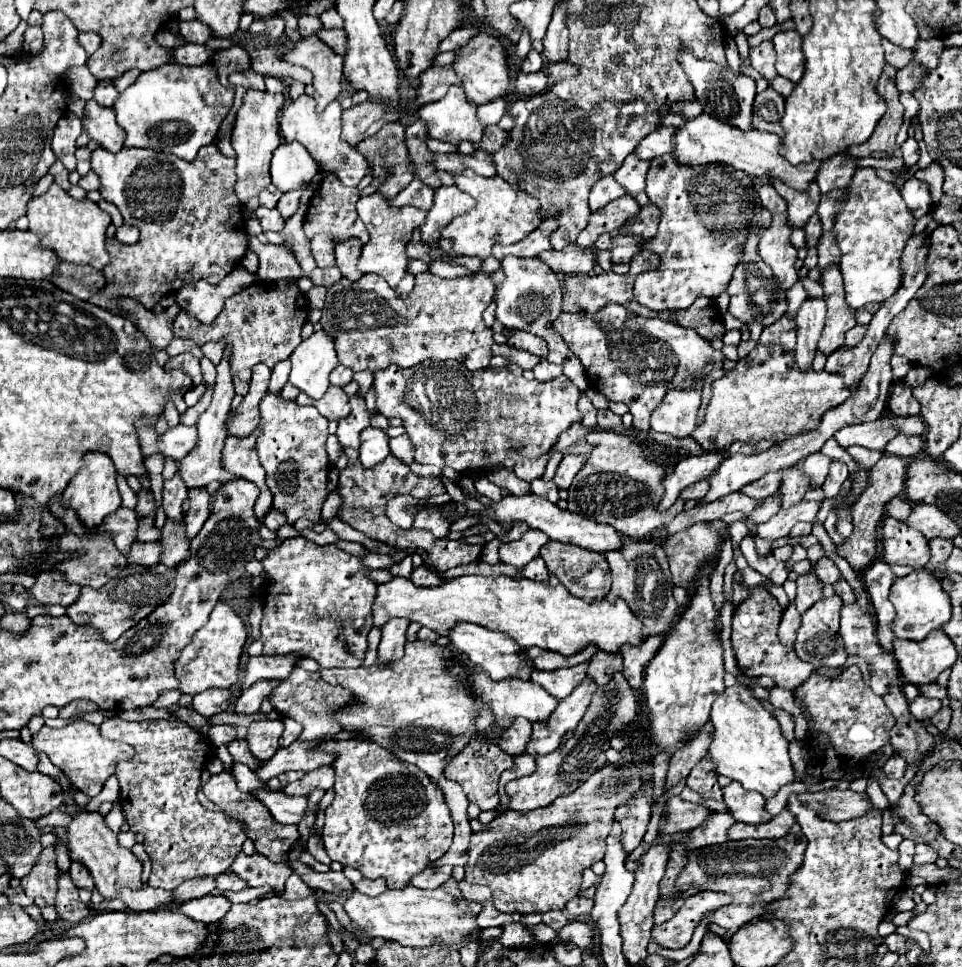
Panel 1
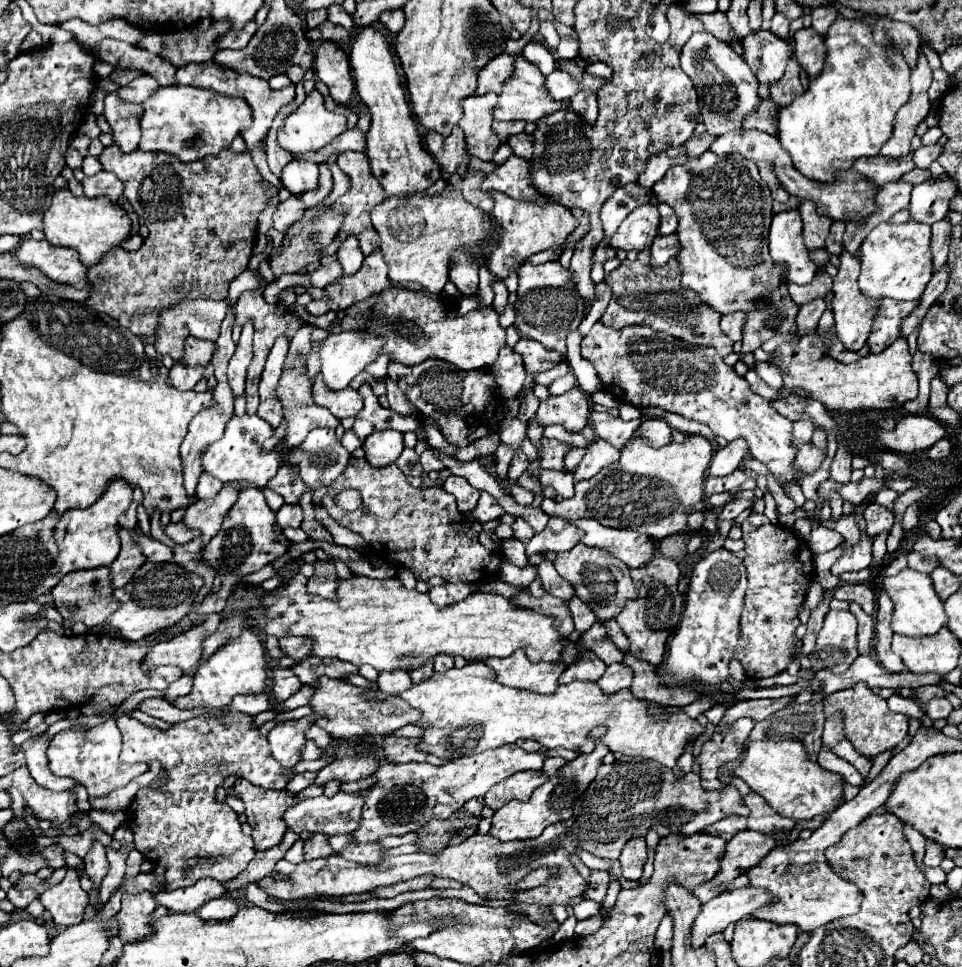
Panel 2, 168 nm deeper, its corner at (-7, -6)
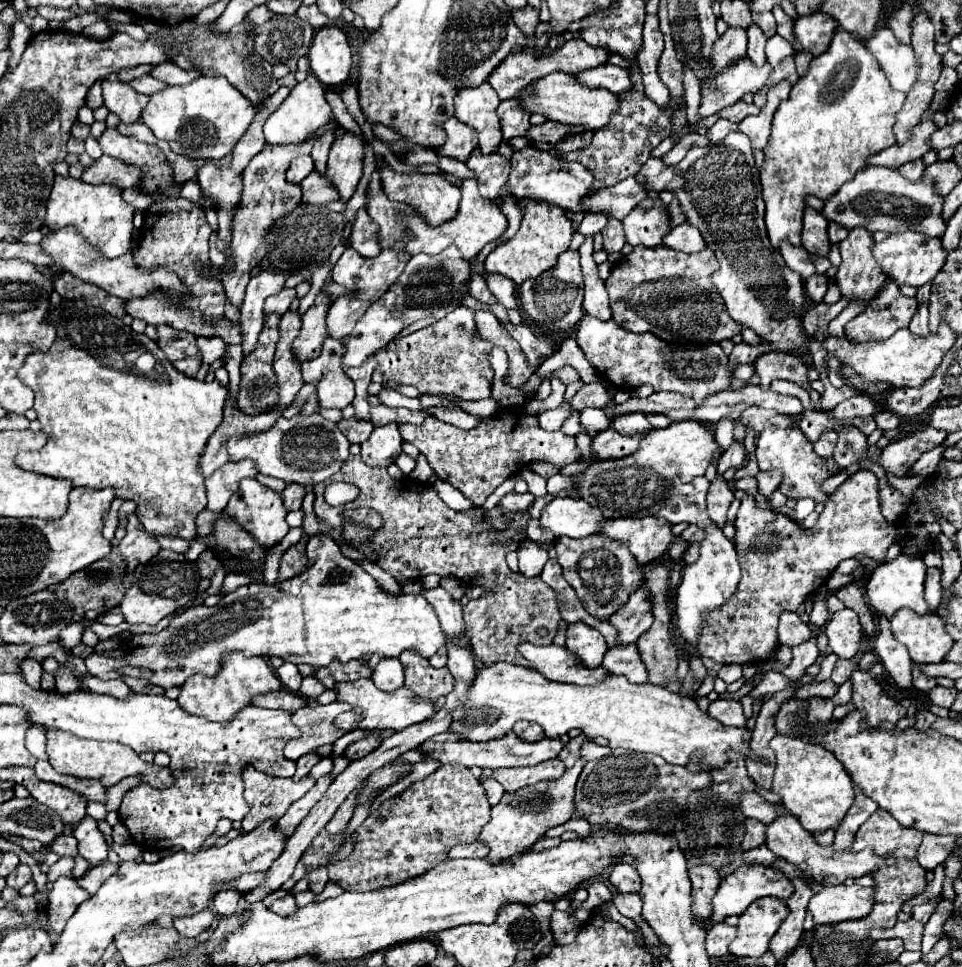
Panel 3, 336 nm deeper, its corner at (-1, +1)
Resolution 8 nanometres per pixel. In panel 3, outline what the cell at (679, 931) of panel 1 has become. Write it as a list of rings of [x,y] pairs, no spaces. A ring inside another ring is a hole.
[[[742,865],[734,873],[730,873],[726,879],[722,879],[716,895],[712,897],[712,915],[708,917],[708,923],[722,923],[730,915],[740,915],[756,899],[762,899],[762,897],[788,899],[792,893],[794,893],[792,883],[784,875],[780,875],[780,871],[772,871],[770,867],[748,867],[748,865]]]

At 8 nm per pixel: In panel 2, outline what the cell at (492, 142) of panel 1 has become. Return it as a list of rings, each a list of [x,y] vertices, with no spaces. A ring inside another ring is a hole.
[[[522,132],[522,134],[514,134],[514,136],[510,136],[508,146],[512,146],[514,154],[518,154],[520,158],[526,158],[526,160],[528,160],[528,156],[532,154],[532,142],[534,142],[532,134]]]

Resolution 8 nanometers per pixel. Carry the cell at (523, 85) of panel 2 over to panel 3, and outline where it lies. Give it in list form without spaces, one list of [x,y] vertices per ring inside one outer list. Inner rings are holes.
[[[552,73],[544,79],[530,83],[516,95],[516,101],[528,113],[540,113],[552,121],[560,121],[566,125],[584,125],[592,131],[604,127],[604,123],[608,123],[608,115],[612,115],[612,111],[616,111],[618,107],[616,95],[604,89],[580,87],[570,73]]]

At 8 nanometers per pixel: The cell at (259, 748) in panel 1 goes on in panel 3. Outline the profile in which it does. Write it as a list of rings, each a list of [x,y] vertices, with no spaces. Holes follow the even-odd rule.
[[[330,703],[330,705],[316,705],[316,707],[306,707],[300,709],[292,715],[296,727],[302,731],[300,737],[290,739],[284,747],[284,757],[298,761],[302,755],[310,753],[312,749],[324,745],[324,743],[334,743],[338,737],[342,737],[346,731],[334,727],[334,719],[342,711],[350,711],[352,707],[346,703]]]

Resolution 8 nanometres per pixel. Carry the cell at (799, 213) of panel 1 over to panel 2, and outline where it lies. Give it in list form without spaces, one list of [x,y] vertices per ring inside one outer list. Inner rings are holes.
[[[804,200],[798,210],[800,210],[802,222],[804,222],[804,244],[806,244],[806,248],[808,250],[824,248],[832,220],[826,218],[826,216],[820,216],[816,212],[814,202],[810,202],[810,200]]]

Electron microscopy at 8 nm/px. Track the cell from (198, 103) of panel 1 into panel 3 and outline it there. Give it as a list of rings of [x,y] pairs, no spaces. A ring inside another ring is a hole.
[[[198,77],[188,85],[166,87],[152,93],[142,111],[142,123],[146,123],[158,139],[168,141],[178,155],[220,159],[234,149],[256,111],[258,107],[252,107],[252,103],[224,77]]]

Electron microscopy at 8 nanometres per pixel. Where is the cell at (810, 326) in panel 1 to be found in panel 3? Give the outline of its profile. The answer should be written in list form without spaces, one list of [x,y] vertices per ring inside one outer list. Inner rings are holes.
[[[784,243],[784,247],[780,247],[780,251],[782,251],[782,257],[784,257],[786,265],[788,265],[792,271],[800,273],[802,279],[808,279],[810,275],[816,273],[816,267],[814,267],[814,263],[810,261],[808,251],[804,251],[802,247],[792,247],[790,243]]]

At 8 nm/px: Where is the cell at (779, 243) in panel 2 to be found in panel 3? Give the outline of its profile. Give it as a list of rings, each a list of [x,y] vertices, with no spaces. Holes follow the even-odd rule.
[[[836,29],[832,43],[826,53],[810,61],[810,69],[800,81],[792,87],[790,97],[780,103],[772,121],[770,143],[764,149],[764,167],[762,177],[762,195],[766,201],[766,229],[768,239],[776,251],[780,243],[788,241],[794,247],[800,247],[802,231],[802,213],[804,213],[804,195],[822,193],[822,199],[828,199],[838,187],[854,177],[860,167],[866,167],[866,157],[882,151],[884,147],[894,145],[892,125],[896,123],[896,113],[902,109],[906,93],[894,91],[880,69],[876,57],[866,49],[862,39],[856,39],[848,31]]]

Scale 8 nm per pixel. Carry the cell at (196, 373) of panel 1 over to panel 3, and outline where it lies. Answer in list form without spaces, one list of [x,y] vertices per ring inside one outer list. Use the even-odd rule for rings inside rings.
[[[186,357],[186,359],[176,361],[174,367],[176,367],[180,373],[184,373],[184,375],[194,377],[194,373],[196,373],[198,367],[200,367],[200,359],[198,359],[198,357]]]

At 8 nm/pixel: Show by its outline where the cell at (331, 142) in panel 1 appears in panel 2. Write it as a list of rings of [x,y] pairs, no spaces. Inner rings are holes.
[[[312,90],[310,94],[306,94],[306,100],[292,114],[284,118],[278,130],[278,146],[294,154],[304,154],[310,150],[320,150],[322,146],[330,144],[336,136],[340,136],[344,130],[346,130],[346,116],[326,110],[322,94],[318,90]]]

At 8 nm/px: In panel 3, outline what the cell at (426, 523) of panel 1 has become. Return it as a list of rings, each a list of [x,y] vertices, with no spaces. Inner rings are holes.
[[[508,493],[508,495],[504,495],[502,499],[500,499],[500,503],[498,503],[498,507],[502,507],[502,509],[506,509],[506,511],[524,511],[524,509],[528,509],[528,505],[534,501],[534,497],[530,495],[530,493],[524,493],[524,495],[518,495],[518,493]]]

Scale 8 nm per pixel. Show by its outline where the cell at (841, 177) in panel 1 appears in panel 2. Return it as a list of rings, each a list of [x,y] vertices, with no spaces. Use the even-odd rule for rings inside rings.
[[[886,156],[860,158],[854,164],[854,170],[864,174],[876,186],[884,186],[888,182],[900,180],[912,168],[914,168],[914,160],[902,160],[902,158],[896,160],[896,158],[886,158]]]

